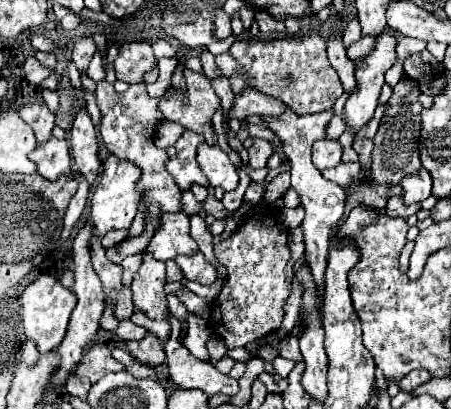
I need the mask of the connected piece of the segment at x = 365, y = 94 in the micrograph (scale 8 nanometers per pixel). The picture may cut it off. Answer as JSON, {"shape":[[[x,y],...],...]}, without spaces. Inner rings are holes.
{"shape":[[[382,32],[368,56],[364,56],[362,66],[356,68],[356,92],[348,98],[344,106],[344,122],[354,130],[360,130],[370,122],[378,96],[384,86],[384,74],[396,64],[396,36]]]}

